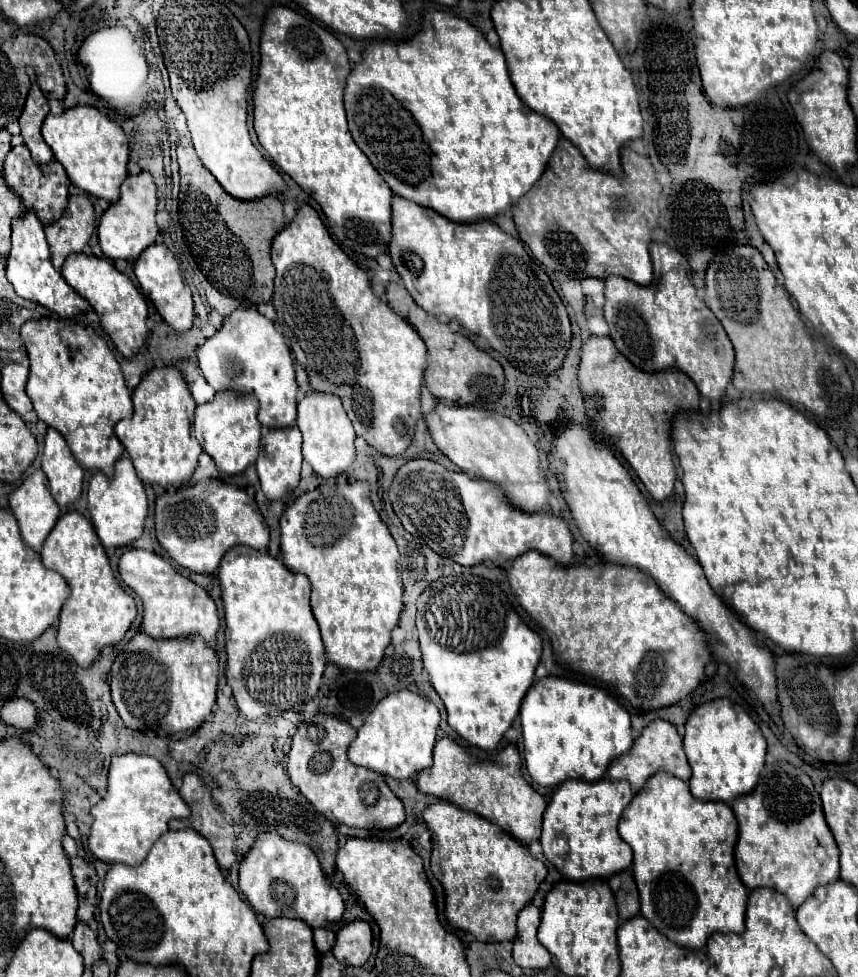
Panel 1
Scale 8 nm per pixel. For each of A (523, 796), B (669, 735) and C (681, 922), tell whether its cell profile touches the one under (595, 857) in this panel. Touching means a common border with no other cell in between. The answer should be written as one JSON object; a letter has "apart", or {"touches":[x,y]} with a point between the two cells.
{"A":{"touches":[542,821]},"B":{"touches":[622,780]},"C":{"touches":[621,837]}}

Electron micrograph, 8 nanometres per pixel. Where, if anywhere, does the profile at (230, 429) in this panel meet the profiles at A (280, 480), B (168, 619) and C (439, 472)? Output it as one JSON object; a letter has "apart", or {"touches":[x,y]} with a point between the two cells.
{"A":{"touches":[259,446]},"B":"apart","C":"apart"}

